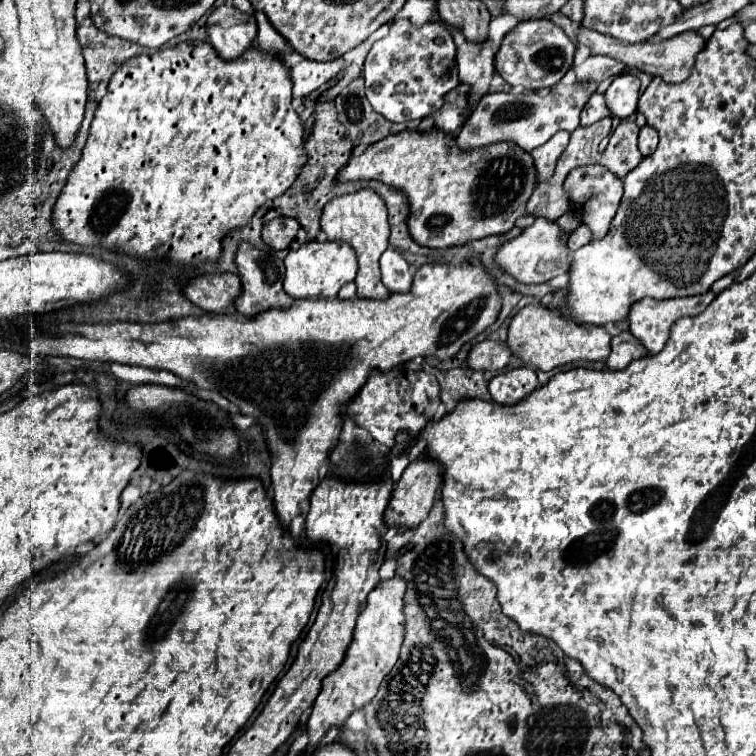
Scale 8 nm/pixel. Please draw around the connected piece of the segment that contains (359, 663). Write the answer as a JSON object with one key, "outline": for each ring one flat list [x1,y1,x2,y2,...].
{"outline":[[393,576,385,582,379,582,367,596,367,606,357,618,357,626,353,632,353,640,345,652,343,662,337,670,323,678,323,688,313,702,313,712,309,716,309,746,307,754,311,754,319,740,327,734,331,726,343,726,349,714,357,708,363,708,373,700,379,690,381,680,389,674,399,658,399,648,403,644,405,634,405,614,403,614,403,594,405,594,405,580,401,576]]}

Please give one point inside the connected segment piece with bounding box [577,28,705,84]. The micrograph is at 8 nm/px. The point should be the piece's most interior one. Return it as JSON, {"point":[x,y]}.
{"point":[672,60]}

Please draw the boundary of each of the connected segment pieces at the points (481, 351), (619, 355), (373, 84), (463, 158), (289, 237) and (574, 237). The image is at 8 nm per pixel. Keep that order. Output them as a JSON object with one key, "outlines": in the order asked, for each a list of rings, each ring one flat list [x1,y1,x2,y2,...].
{"outlines":[[[483,340,471,348,467,356,467,364,469,368,477,368,477,370,503,370,509,364,511,356,513,352,505,342]],[[621,332,611,338,611,354,607,358,607,368,623,370,641,356,647,356,643,344,631,332]],[[395,18,387,36,377,40,363,68,365,94,373,110,389,122,421,120,443,106,443,96,459,84,457,46,443,22,427,22,421,28,405,18]],[[403,130,373,144,361,156,353,156,339,172,339,180,379,180,403,190,411,204,407,224,413,240,443,250,509,232,517,218,527,214,527,200,537,186,537,168,533,156,513,142,487,144,465,152,457,146,453,134]],[[275,218,263,226,263,240,275,250,285,250,291,246,299,230,297,220,293,218]],[[581,224,581,226,571,234,571,238,569,238,569,248,571,248,571,250,579,250,579,248,585,246,587,242,591,242,591,230,589,230,589,226]]]}

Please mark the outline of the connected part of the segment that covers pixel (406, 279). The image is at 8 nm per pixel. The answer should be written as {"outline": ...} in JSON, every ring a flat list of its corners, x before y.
{"outline":[[387,248,381,256,381,282,389,292,407,292,411,288,413,276,409,272,409,264,393,248]]}

